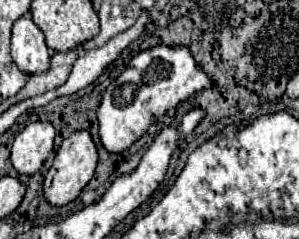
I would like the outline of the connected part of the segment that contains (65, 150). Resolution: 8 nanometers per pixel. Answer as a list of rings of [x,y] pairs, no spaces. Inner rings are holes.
[[[79,130],[73,132],[69,138],[63,140],[61,148],[55,154],[55,160],[43,180],[43,196],[51,206],[65,206],[69,202],[73,202],[81,190],[89,184],[89,180],[95,174],[95,166],[97,166],[97,148],[89,136],[87,130]]]

